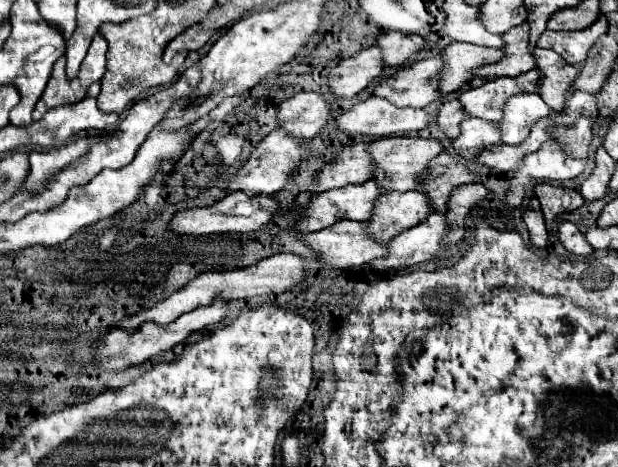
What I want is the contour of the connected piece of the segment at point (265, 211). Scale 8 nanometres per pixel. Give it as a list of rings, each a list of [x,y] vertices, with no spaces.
[[[231,193],[225,199],[209,205],[209,207],[195,207],[183,209],[173,215],[169,223],[169,231],[175,235],[211,235],[211,233],[229,233],[229,231],[257,231],[265,223],[271,221],[271,215],[277,211],[277,203],[271,197],[247,197],[245,193]]]

